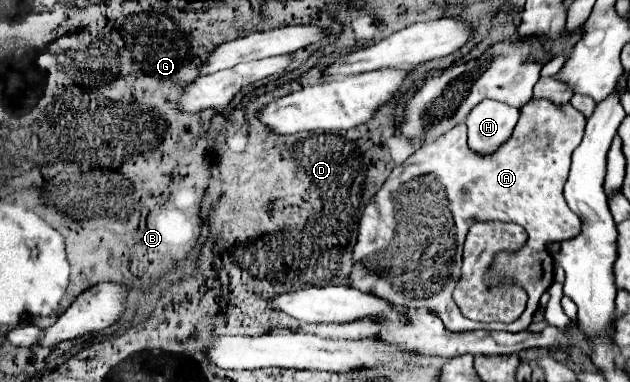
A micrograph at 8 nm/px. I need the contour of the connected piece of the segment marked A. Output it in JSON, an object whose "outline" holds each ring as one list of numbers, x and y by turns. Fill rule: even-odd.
{"outline":[[532,99,522,109,516,135,492,157,482,157,474,153,466,139,466,125,460,123,452,127,452,131,440,135,434,143,422,145,412,157,398,165,382,189,370,199,366,205,360,227,358,227,358,243,354,245,354,271,352,271,352,285,360,291,370,291,378,297,388,299,400,307,424,307,434,311,450,331,472,331,472,329,486,329,486,331,524,331,532,323,532,315,538,309,538,301,542,293,554,281,554,263,552,255,548,253,548,243,552,241,566,241,580,233,580,217,570,211,564,199,564,183,568,179,572,151,580,145,584,137,586,117,580,115,570,103,554,105,546,99],[478,221,510,221,518,223,528,231,528,243,524,249,516,253,500,253,496,257,496,277,502,281,514,279,528,291,528,307,520,319,514,323,478,323,468,321,452,299,452,291,456,287,456,279,460,277,462,267,462,247,468,235,468,229]]}

